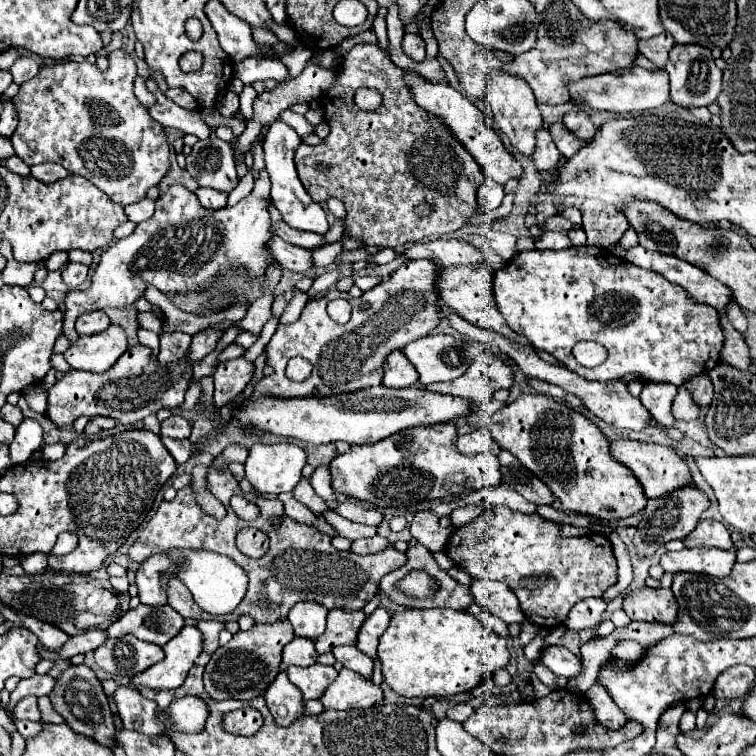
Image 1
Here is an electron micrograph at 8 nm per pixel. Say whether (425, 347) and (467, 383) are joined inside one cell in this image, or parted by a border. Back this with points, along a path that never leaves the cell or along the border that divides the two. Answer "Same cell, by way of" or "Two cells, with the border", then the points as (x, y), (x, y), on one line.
Two cells, with the border (424, 387), (428, 384), (447, 382), (459, 378), (462, 374), (466, 373), (466, 370), (470, 368), (470, 364), (476, 358)

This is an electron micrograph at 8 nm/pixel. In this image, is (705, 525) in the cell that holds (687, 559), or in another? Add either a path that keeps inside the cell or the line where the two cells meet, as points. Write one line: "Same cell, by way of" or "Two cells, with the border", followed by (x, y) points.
Two cells, with the border (685, 547), (712, 547), (721, 548), (725, 551), (736, 552)

